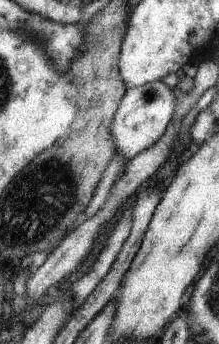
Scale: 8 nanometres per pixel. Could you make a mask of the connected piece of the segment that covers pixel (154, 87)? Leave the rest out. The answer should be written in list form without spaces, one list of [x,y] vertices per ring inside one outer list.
[[[162,80],[129,88],[121,101],[121,106],[118,107],[117,117],[113,123],[113,140],[117,151],[122,153],[122,157],[132,159],[141,151],[153,146],[165,134],[169,123],[173,121],[176,109],[176,95]]]

